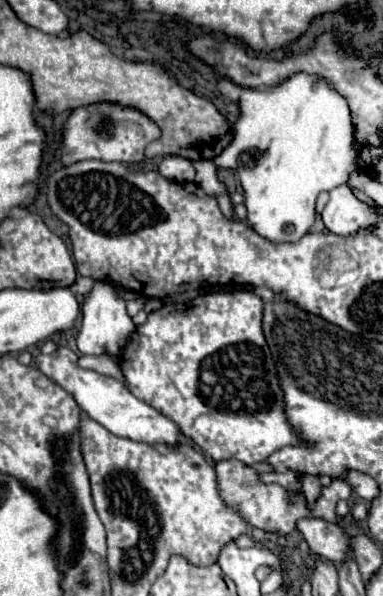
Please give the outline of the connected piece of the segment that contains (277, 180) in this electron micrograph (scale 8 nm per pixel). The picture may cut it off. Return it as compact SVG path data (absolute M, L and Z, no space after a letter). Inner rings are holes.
M297 73L289 79L285 79L281 85L273 87L273 89L245 89L245 87L239 87L227 79L219 79L217 81L217 89L223 91L227 97L235 99L239 103L239 109L241 109L241 115L237 119L237 123L233 125L233 141L229 143L229 147L213 161L215 167L219 169L239 169L241 167L241 185L243 185L243 191L245 191L245 207L247 207L247 223L251 225L251 229L255 233L259 233L263 239L271 241L271 243L295 243L299 241L307 231L309 227L313 225L315 221L315 199L321 191L329 191L337 185L343 185L347 183L349 175L357 169L357 161L359 161L359 149L355 147L353 143L353 123L351 123L351 113L349 113L349 107L347 107L347 101L335 93L325 81L321 81L317 75L307 75L307 73Z

